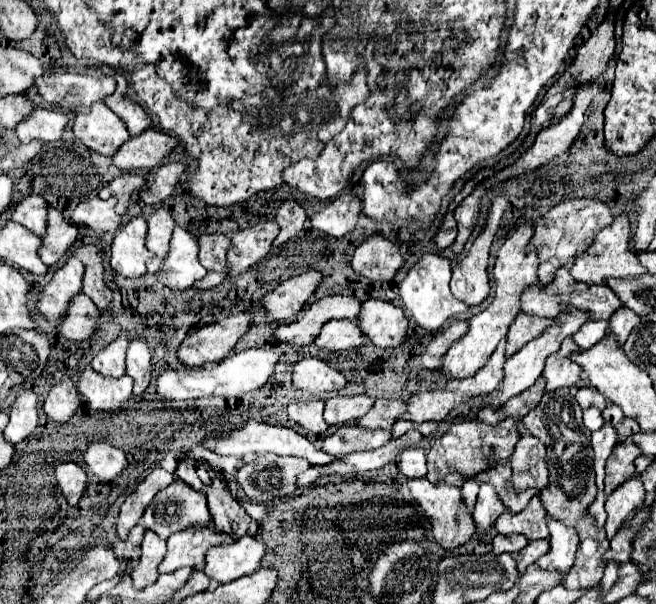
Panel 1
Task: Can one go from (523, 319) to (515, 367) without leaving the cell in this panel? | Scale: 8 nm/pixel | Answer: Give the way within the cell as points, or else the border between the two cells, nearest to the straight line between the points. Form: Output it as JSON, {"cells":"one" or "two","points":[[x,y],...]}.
{"cells":"two","points":[[507,358],[521,350],[525,343],[536,339],[537,335],[541,334],[541,331],[552,326],[555,323],[555,319]]}

